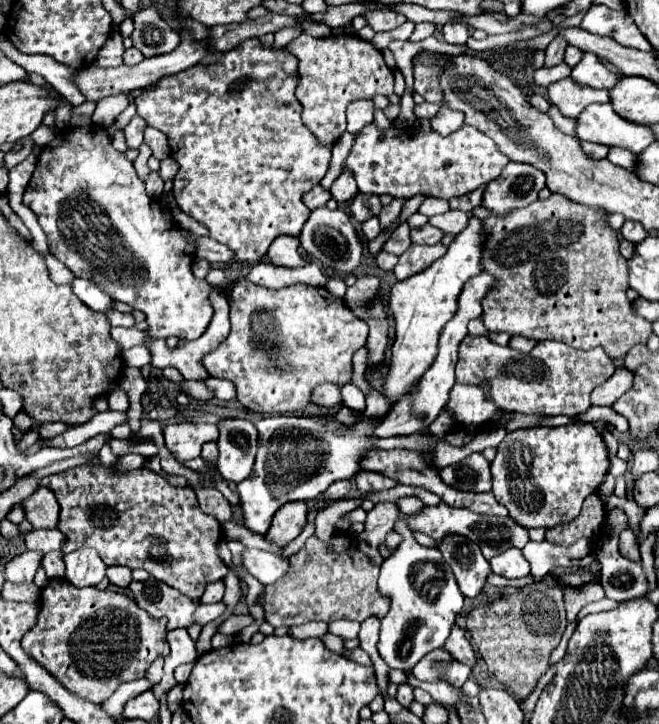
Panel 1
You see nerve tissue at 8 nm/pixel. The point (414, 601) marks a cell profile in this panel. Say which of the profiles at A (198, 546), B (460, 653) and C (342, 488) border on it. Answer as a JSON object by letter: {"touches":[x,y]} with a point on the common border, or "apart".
{"A":"apart","B":{"touches":[448,636]},"C":"apart"}

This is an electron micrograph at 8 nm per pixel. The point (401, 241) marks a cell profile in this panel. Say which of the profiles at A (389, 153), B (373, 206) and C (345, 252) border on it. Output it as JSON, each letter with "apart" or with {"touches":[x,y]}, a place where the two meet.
{"A":"apart","B":"apart","C":"apart"}

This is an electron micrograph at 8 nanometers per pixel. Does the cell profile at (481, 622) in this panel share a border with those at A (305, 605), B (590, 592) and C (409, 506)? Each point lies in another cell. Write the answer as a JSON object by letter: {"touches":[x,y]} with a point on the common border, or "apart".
{"A":"apart","B":{"touches":[564,604]},"C":"apart"}

